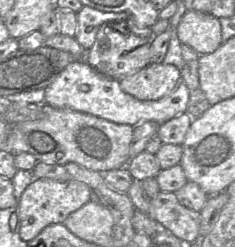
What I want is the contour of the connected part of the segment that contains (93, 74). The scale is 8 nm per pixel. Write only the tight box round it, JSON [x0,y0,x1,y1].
[45,59,189,126]

